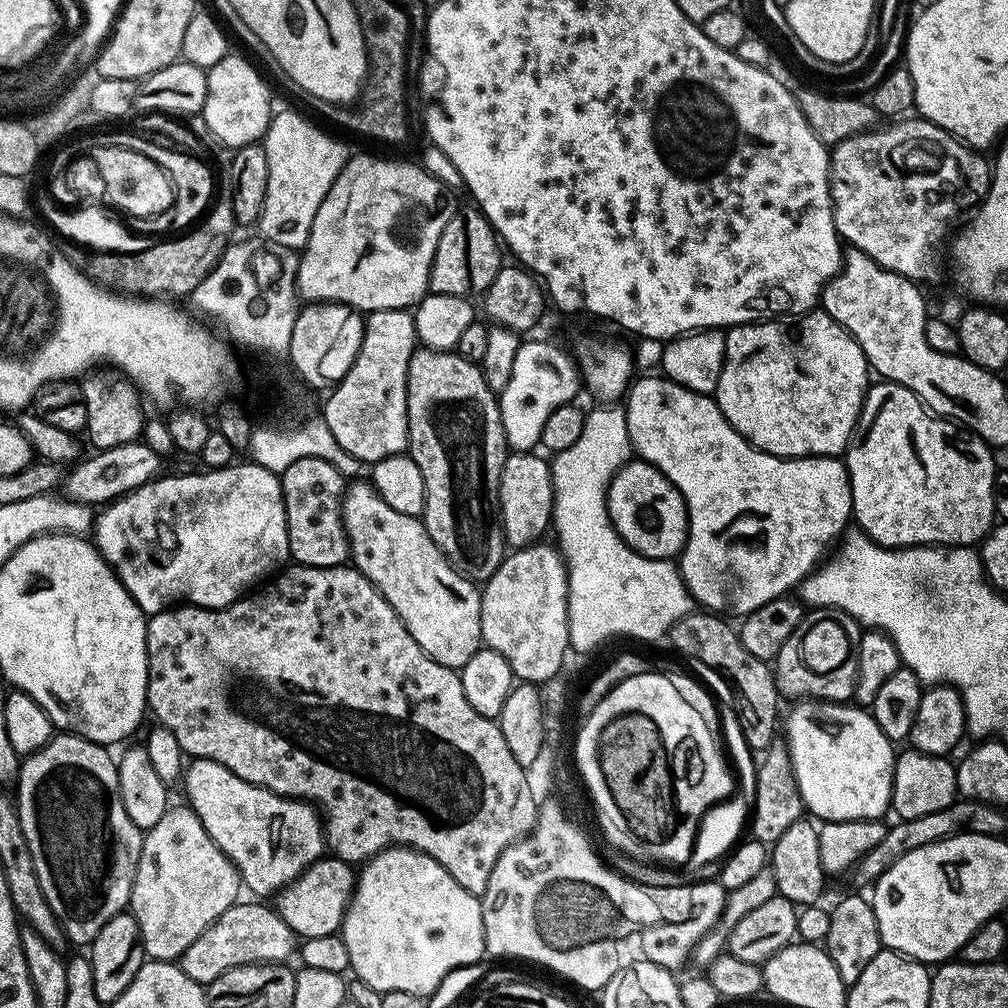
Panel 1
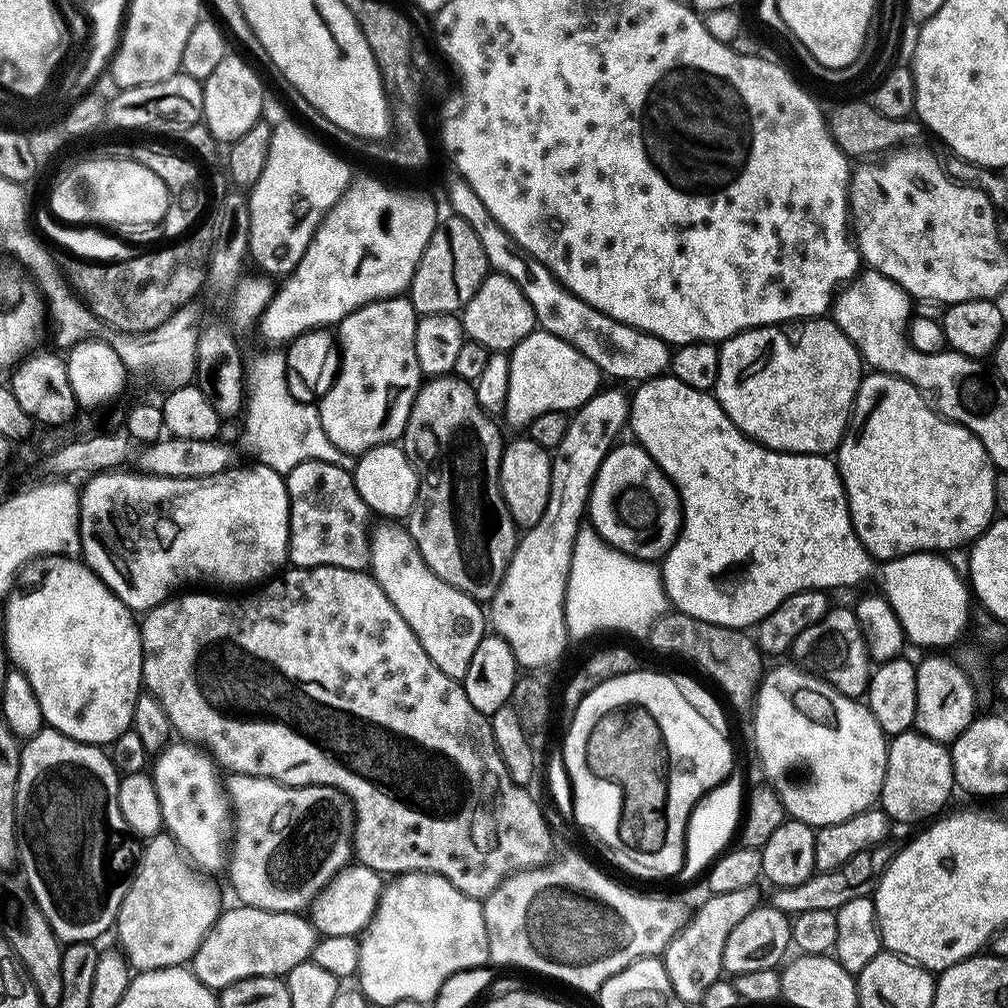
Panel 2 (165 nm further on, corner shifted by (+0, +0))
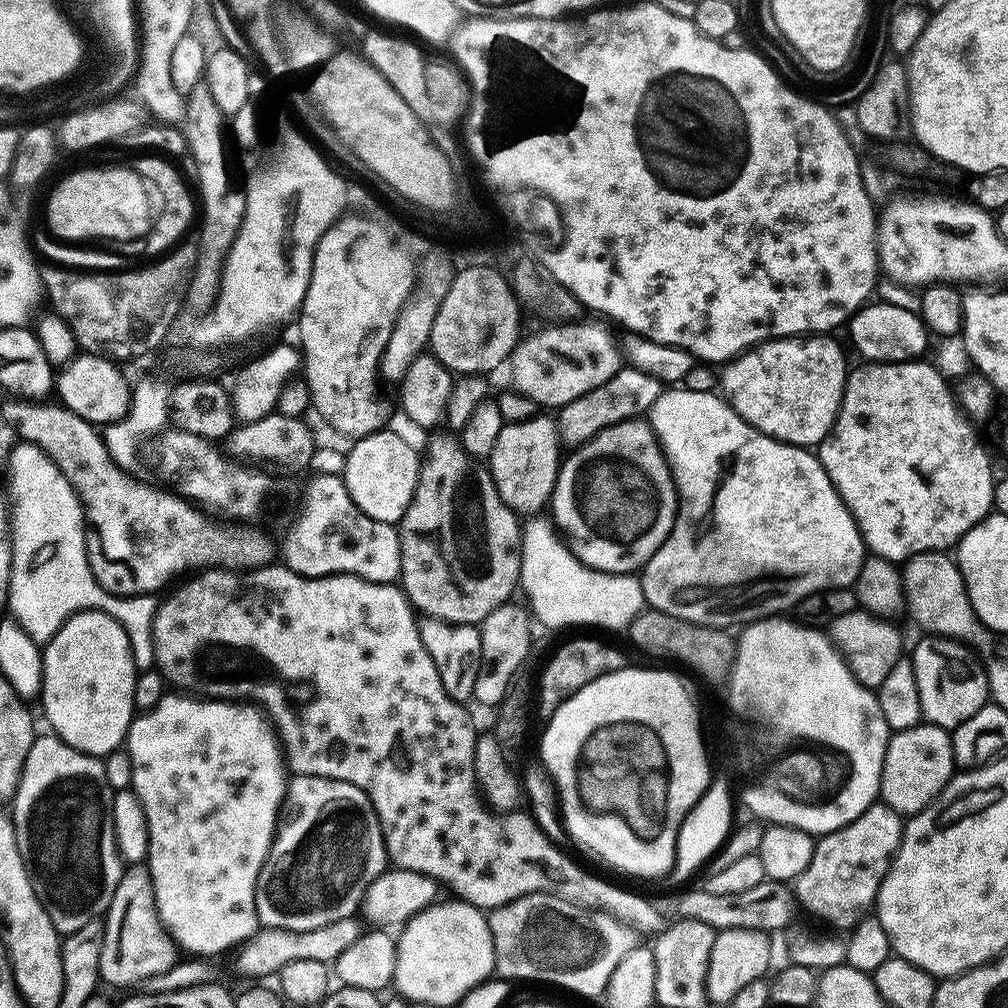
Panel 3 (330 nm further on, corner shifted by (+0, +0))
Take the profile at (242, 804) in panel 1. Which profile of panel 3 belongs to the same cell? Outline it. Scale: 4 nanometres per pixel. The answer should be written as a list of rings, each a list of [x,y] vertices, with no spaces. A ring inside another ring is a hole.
[[[299,774],[293,775],[291,779],[287,781],[286,784],[286,791],[284,794],[284,802],[283,805],[278,813],[279,820],[278,820],[278,827],[276,830],[275,836],[272,837],[272,846],[268,849],[268,857],[264,859],[264,865],[262,866],[262,870],[258,874],[258,878],[256,879],[256,918],[257,921],[265,928],[281,928],[282,930],[290,930],[291,932],[305,932],[306,930],[318,930],[318,926],[326,926],[330,922],[338,922],[342,919],[340,912],[316,912],[319,908],[324,908],[328,904],[328,899],[331,896],[336,896],[339,892],[344,892],[347,890],[348,887],[352,884],[352,872],[356,876],[360,876],[363,874],[364,871],[367,870],[368,867],[379,869],[381,867],[380,864],[380,856],[382,860],[382,853],[384,852],[384,836],[380,833],[380,820],[376,816],[376,812],[372,809],[372,802],[368,798],[368,793],[363,792],[361,788],[358,786],[354,786],[350,782],[346,782],[345,780],[331,780],[330,778],[326,778],[325,776],[302,776]]]

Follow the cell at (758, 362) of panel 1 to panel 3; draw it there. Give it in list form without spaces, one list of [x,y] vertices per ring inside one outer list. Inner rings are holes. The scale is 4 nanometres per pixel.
[[[808,334],[803,338],[768,338],[763,342],[743,351],[739,356],[727,361],[723,365],[722,375],[719,377],[718,384],[722,389],[723,395],[726,397],[732,409],[742,417],[750,426],[754,426],[762,434],[772,436],[776,440],[782,441],[784,444],[795,444],[797,446],[816,446],[820,441],[832,431],[832,423],[836,421],[836,416],[840,412],[840,400],[844,397],[844,385],[848,383],[848,373],[850,364],[844,361],[844,352],[840,349],[840,344],[828,334]]]

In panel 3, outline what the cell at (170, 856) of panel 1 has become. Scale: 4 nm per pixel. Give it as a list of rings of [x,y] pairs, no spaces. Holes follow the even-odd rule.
[[[132,866],[114,890],[114,898],[103,921],[104,941],[100,959],[103,983],[136,984],[146,982],[151,976],[161,976],[177,963],[177,945],[156,911],[156,895],[152,889],[152,876],[147,867]]]

